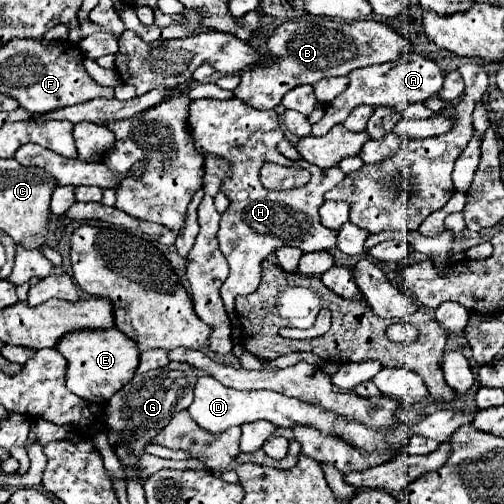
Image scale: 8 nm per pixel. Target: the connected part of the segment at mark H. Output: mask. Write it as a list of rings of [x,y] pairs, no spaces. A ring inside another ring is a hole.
[[[195,99],[189,109],[189,125],[195,139],[195,149],[201,155],[215,155],[229,163],[229,177],[221,183],[221,193],[229,197],[229,207],[221,215],[221,227],[217,231],[219,249],[229,261],[231,273],[225,279],[219,295],[225,303],[229,317],[235,315],[235,297],[249,295],[259,287],[261,261],[283,245],[295,245],[305,253],[331,251],[335,247],[337,233],[327,229],[319,221],[319,207],[323,195],[345,179],[341,167],[319,169],[307,161],[291,161],[277,151],[277,143],[283,139],[279,117],[273,109],[259,111],[241,99]],[[263,163],[279,163],[285,167],[303,167],[311,173],[311,181],[301,189],[269,191],[259,181],[259,169]]]

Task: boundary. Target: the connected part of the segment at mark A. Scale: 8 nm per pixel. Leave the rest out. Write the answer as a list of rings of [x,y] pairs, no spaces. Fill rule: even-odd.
[[[409,53],[409,55],[401,55],[399,61],[395,63],[385,63],[385,65],[369,65],[369,67],[361,67],[359,71],[351,71],[349,77],[349,85],[347,89],[337,95],[331,103],[327,103],[323,107],[325,115],[319,123],[313,125],[311,135],[321,137],[325,133],[329,133],[329,129],[337,123],[343,123],[347,119],[347,115],[351,113],[351,109],[355,109],[357,105],[387,105],[387,107],[395,107],[399,103],[417,103],[417,101],[425,101],[431,95],[439,93],[443,87],[443,71],[429,59],[417,55],[417,53]]]

